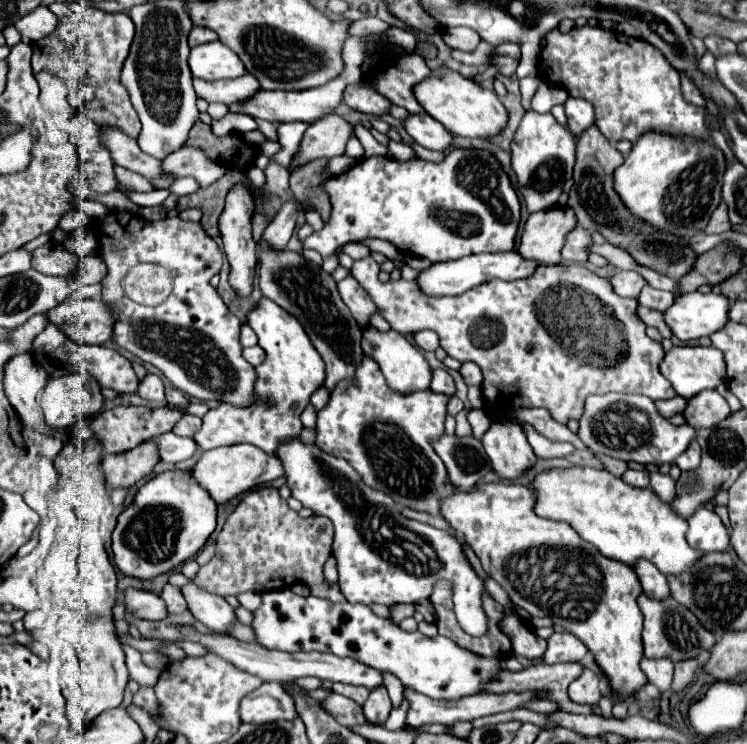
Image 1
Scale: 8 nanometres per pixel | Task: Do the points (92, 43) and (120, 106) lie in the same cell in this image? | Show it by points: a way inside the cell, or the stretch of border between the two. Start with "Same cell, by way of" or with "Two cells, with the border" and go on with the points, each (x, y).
Same cell, by way of (113, 108)

